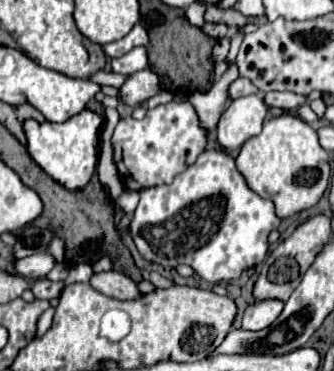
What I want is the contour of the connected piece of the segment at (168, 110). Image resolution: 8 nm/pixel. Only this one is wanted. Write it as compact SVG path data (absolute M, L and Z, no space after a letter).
M169 102L147 110L143 120L121 118L113 138L113 160L117 164L123 188L139 192L153 186L171 184L177 174L195 162L207 146L207 130L201 126L195 108L189 102Z

